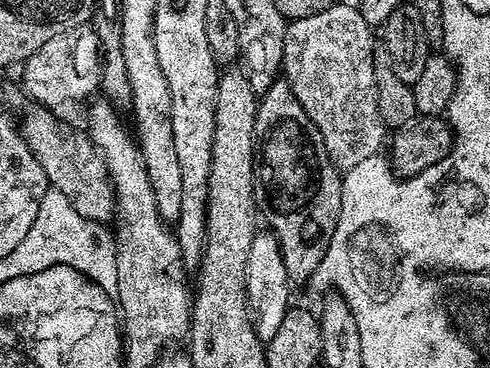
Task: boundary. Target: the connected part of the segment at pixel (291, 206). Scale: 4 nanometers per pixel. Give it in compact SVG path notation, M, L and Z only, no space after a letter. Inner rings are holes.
M286 81L272 83L271 88L262 92L259 99L259 112L255 118L255 154L258 210L262 218L263 215L267 218L266 226L279 239L285 271L290 282L295 285L303 283L306 279L313 278L315 274L320 274L323 259L329 249L329 241L337 229L341 213L343 180L339 168L327 157L327 150L317 125L313 125L305 109L296 101L293 89Z

